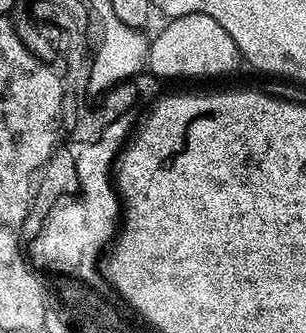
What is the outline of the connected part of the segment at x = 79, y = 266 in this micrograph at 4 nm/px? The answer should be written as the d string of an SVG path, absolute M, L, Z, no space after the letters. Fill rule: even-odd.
M67 193L60 197L45 213L40 232L28 244L28 260L33 269L38 272L60 272L56 274L62 276L92 271L100 252L102 256L111 243L106 236L100 240L100 220L96 218L96 212L90 210L90 198L84 193Z

